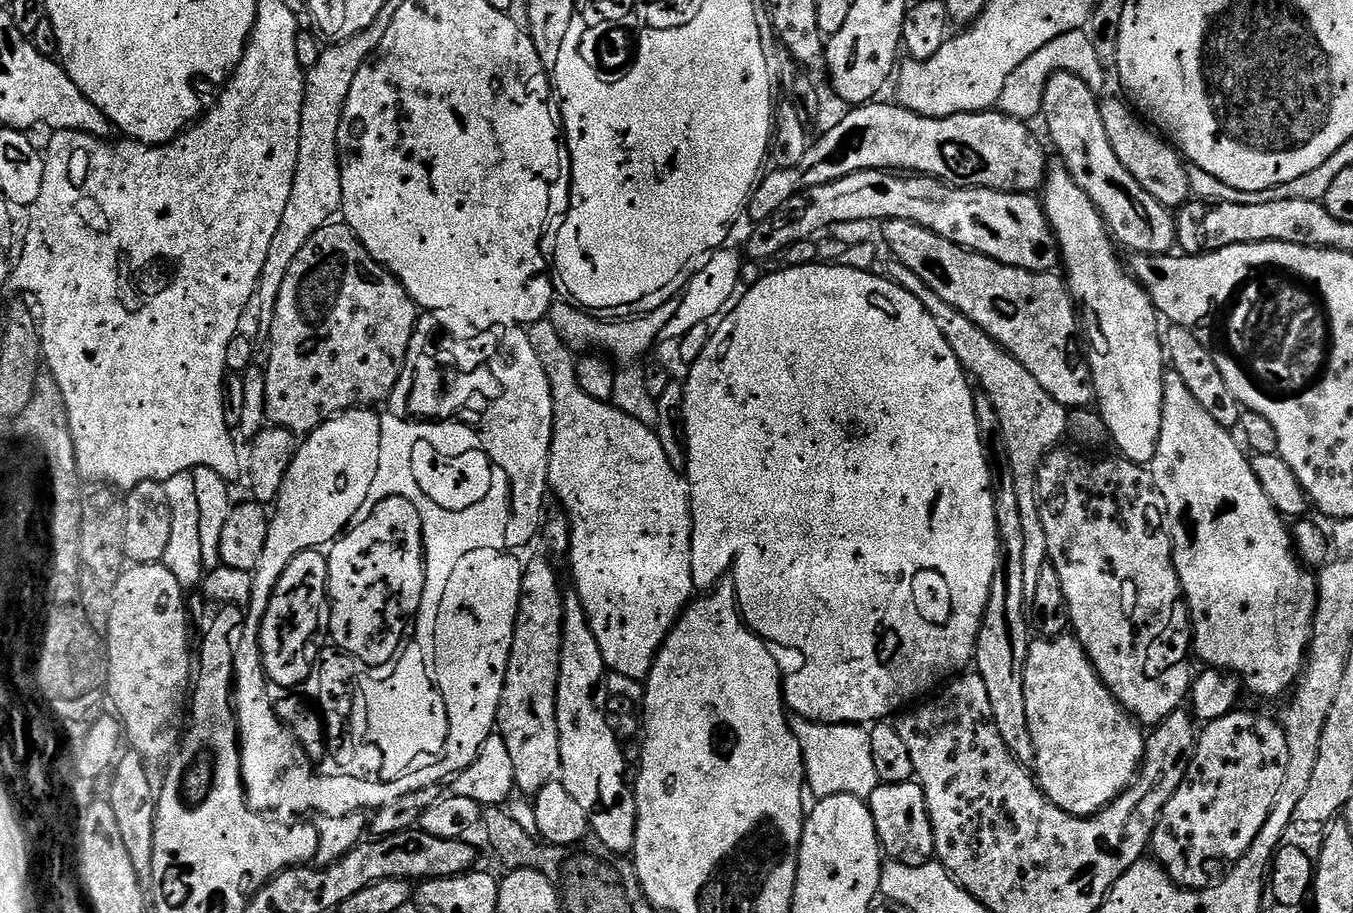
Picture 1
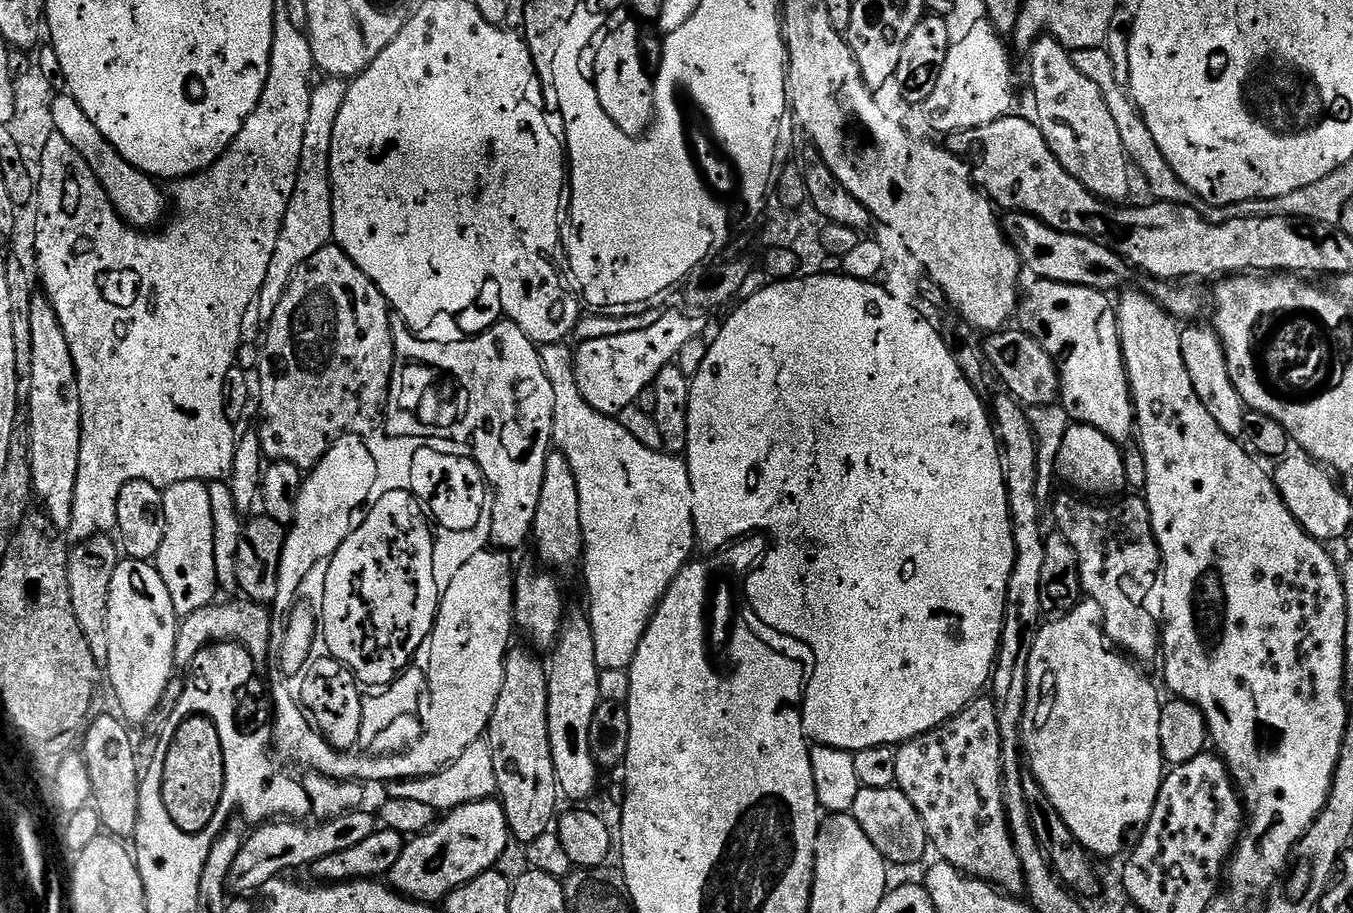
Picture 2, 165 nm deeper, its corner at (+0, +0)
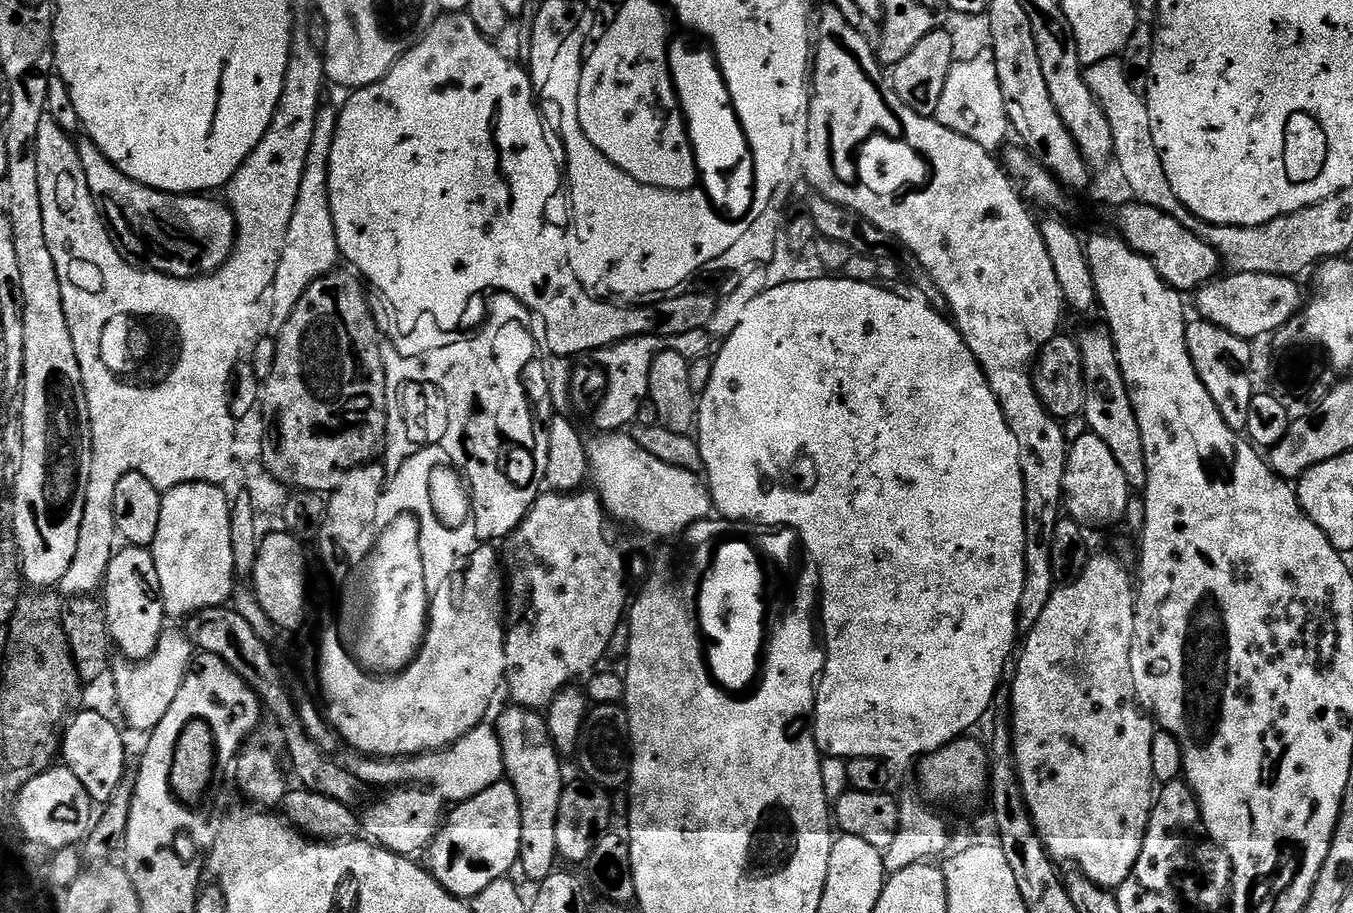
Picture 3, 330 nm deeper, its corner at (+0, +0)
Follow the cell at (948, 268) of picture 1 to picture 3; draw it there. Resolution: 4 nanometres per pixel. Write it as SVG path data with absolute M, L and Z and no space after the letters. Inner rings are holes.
M1104 326L1088 328L1078 336L1078 343L1084 364L1082 414L1086 418L1089 429L1095 432L1098 438L1102 438L1106 446L1110 446L1110 454L1114 454L1118 466L1122 466L1122 474L1126 474L1129 485L1133 489L1142 490L1146 486L1146 454L1142 450L1142 434L1138 430L1130 394L1122 378L1112 334Z

